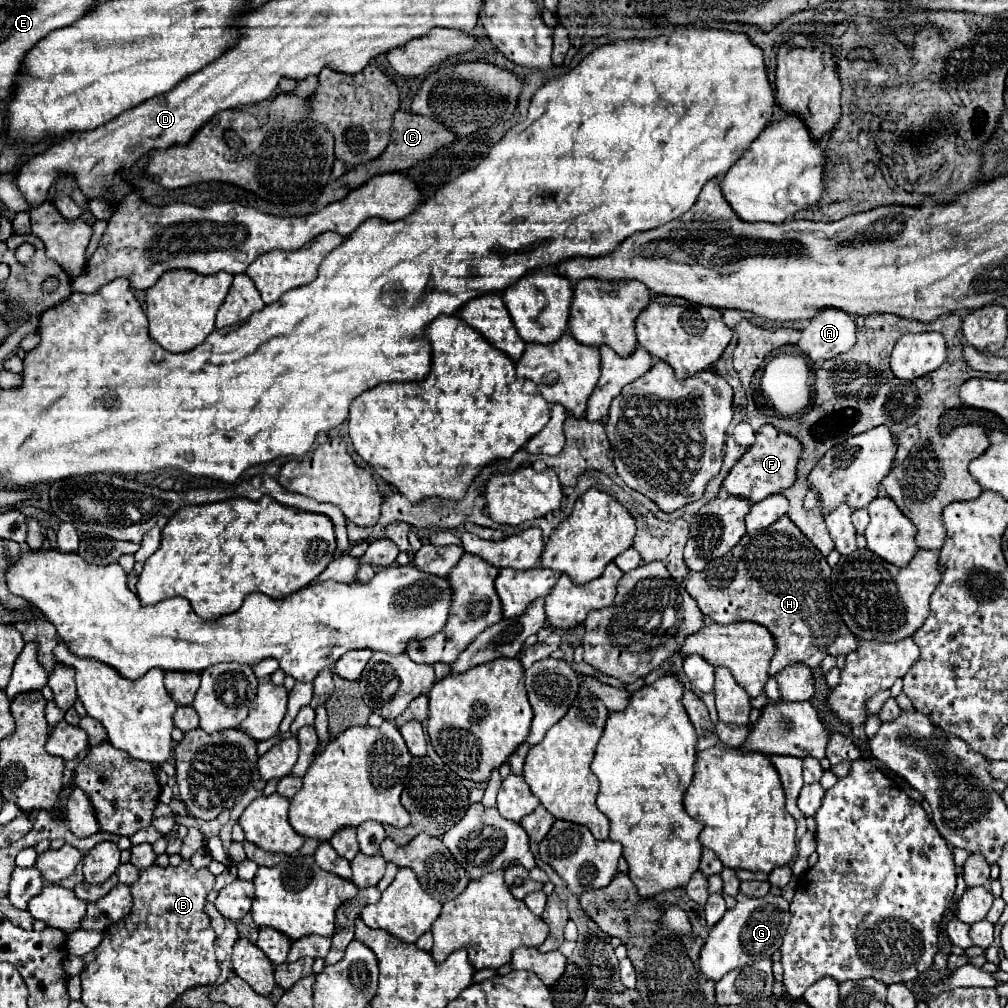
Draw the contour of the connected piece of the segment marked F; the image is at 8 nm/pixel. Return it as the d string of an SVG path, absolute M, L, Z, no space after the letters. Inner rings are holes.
M764 424L756 432L756 442L746 450L746 454L728 472L728 476L724 480L724 490L728 494L736 494L736 496L748 498L752 502L760 502L760 500L768 498L770 494L784 492L786 488L790 488L796 482L802 450L804 450L804 446L796 436L782 432L772 424Z

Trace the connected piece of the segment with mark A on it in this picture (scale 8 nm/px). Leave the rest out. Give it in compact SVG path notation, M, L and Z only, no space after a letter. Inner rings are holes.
M826 308L800 330L802 336L798 348L810 362L828 360L848 352L856 344L856 330L858 328L852 314L838 308Z

